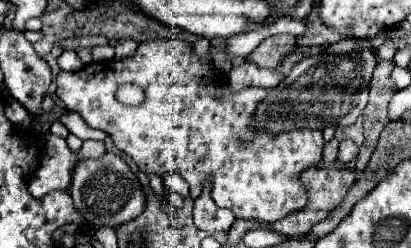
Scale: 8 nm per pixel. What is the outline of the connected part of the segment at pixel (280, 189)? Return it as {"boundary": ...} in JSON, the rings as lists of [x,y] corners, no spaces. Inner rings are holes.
{"boundary":[[[151,39],[151,41],[143,41],[139,43],[139,49],[133,57],[127,57],[127,59],[109,59],[109,61],[99,61],[99,63],[89,63],[85,65],[85,69],[79,69],[79,71],[59,71],[55,83],[57,83],[57,91],[55,95],[63,101],[63,105],[69,109],[69,111],[75,111],[83,117],[83,121],[93,127],[93,129],[103,129],[105,133],[109,133],[115,141],[115,145],[125,151],[127,155],[133,157],[133,161],[137,163],[137,167],[141,171],[145,171],[147,175],[149,173],[157,173],[157,175],[165,175],[169,171],[173,173],[179,173],[187,183],[189,183],[189,195],[193,199],[197,199],[203,191],[205,185],[211,185],[211,199],[215,201],[217,207],[221,209],[231,209],[235,213],[237,219],[257,219],[257,221],[263,221],[263,223],[273,223],[277,219],[283,219],[289,211],[297,211],[301,209],[305,203],[307,203],[307,195],[305,195],[305,189],[301,187],[301,183],[297,181],[299,179],[299,173],[315,163],[321,161],[321,151],[323,151],[323,135],[321,131],[309,131],[309,129],[299,129],[299,131],[289,131],[289,133],[283,133],[283,135],[277,135],[277,137],[269,137],[269,135],[255,135],[251,133],[251,117],[253,117],[253,111],[257,107],[259,101],[265,99],[265,89],[245,89],[241,93],[233,93],[233,95],[225,95],[221,99],[215,99],[215,89],[217,85],[223,85],[225,83],[225,73],[217,73],[213,71],[209,65],[205,65],[193,51],[191,51],[191,43],[189,41],[183,41],[183,39]],[[123,83],[133,83],[137,87],[143,89],[145,93],[145,99],[143,103],[139,105],[125,105],[121,103],[117,97],[115,97],[115,91],[123,85]]]}

